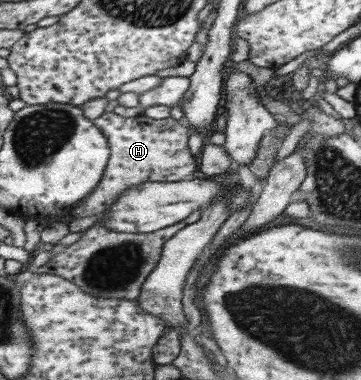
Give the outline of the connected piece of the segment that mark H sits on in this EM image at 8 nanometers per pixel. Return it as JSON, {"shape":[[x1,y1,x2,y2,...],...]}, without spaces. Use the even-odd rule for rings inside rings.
{"shape":[[114,111,104,113,93,121,108,138,111,156,100,185,74,207,71,217,90,217,107,211,110,206,132,187,140,187,142,183,174,182,193,180,194,171,199,169,199,159,189,146,191,129,186,122,176,121,172,117,156,120,142,114,126,118]]}

